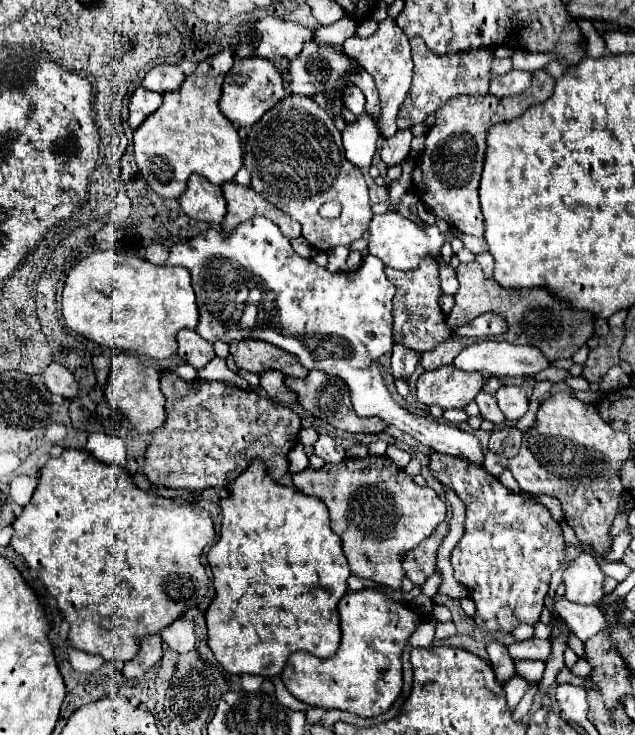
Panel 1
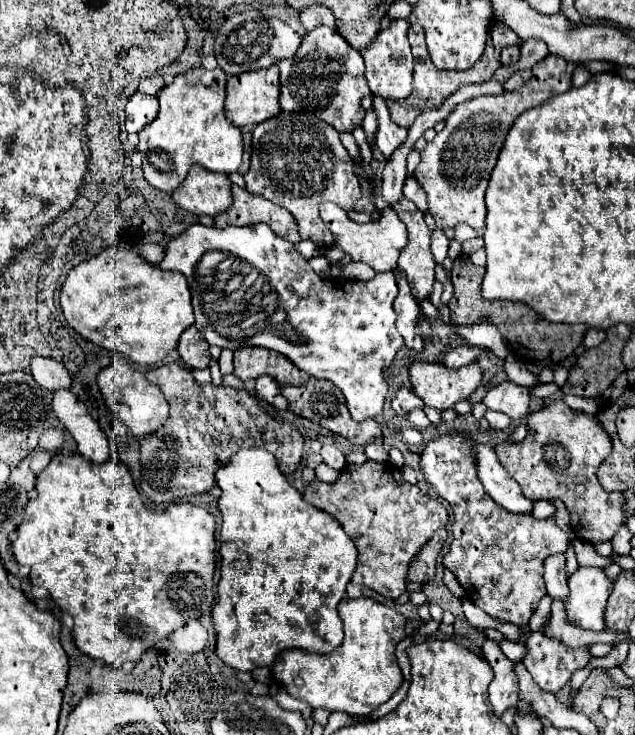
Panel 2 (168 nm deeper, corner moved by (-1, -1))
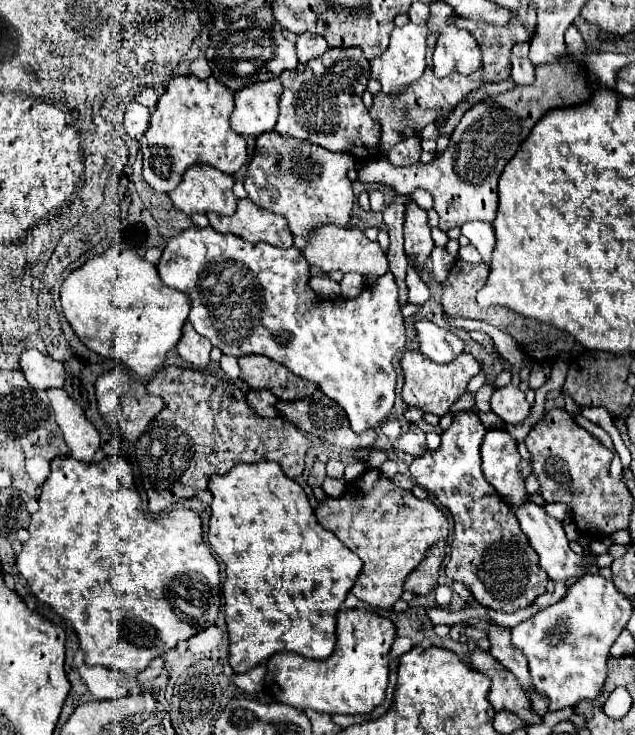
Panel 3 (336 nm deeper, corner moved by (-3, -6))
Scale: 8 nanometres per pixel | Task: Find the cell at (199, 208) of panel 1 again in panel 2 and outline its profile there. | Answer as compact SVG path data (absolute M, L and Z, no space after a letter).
M193 166L181 188L171 196L179 208L195 216L217 216L233 202L227 174L209 172L203 166Z

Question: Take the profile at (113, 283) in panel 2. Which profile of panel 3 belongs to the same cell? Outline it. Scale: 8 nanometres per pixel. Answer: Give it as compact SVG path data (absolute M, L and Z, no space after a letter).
M113 247L85 261L65 279L61 287L61 307L65 319L69 321L75 335L85 343L87 349L103 357L121 361L139 377L151 377L161 367L167 351L177 345L181 337L181 327L187 321L191 309L187 295L163 285L153 263L145 261L133 251L119 251Z

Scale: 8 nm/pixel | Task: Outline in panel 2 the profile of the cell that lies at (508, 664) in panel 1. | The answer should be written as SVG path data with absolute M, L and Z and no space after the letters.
M487 640L483 644L483 656L495 672L495 678L489 684L489 700L493 712L501 716L507 708L515 706L519 700L519 680L513 670L515 664L501 652L499 644L493 640Z

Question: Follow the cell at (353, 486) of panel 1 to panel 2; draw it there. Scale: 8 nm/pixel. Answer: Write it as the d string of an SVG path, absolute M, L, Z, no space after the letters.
M367 460L359 466L345 466L333 484L321 482L319 478L305 482L303 498L311 506L335 516L355 542L359 556L351 580L393 600L407 588L407 568L415 554L429 542L433 532L447 526L449 520L447 508L437 498L405 482L401 470L389 462Z

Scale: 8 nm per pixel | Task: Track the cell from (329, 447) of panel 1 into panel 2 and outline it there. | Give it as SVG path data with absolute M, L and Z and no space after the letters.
M323 446L321 448L321 456L323 456L323 462L335 470L341 470L345 466L345 456L343 452L337 448L337 446Z

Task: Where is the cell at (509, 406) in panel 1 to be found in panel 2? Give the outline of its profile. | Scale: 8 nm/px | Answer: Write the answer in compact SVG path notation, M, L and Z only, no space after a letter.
M503 382L493 386L487 396L483 398L483 404L489 410L497 410L507 414L511 420L521 420L529 414L529 390L523 386L517 386L513 382Z

